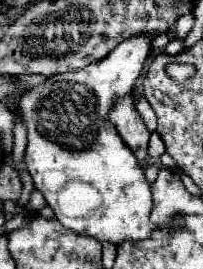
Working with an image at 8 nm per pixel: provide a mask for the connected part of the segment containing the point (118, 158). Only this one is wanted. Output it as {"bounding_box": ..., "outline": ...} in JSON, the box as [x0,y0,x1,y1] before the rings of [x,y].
{"bounding_box":[19,34,155,246],"outline":[[[141,34],[121,42],[105,60],[89,64],[89,68],[57,74],[47,82],[31,88],[19,102],[19,112],[27,126],[27,148],[25,166],[33,176],[35,188],[45,196],[47,204],[55,212],[55,218],[75,234],[97,238],[99,242],[111,242],[115,246],[123,242],[147,240],[155,224],[149,220],[153,210],[151,186],[145,180],[143,166],[137,162],[129,146],[121,140],[113,124],[109,124],[109,110],[113,98],[129,94],[135,80],[139,78],[147,56],[151,54],[153,36]]]}

